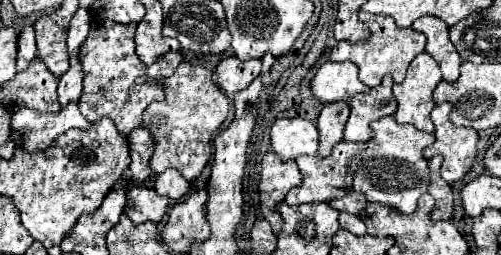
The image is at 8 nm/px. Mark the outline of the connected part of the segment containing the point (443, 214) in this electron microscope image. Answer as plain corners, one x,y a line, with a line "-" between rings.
441,157
429,159
429,169
431,169
429,193
435,197
435,209
431,213
433,221
449,221
453,215
453,193
451,193
451,187
439,175
441,163
443,163

